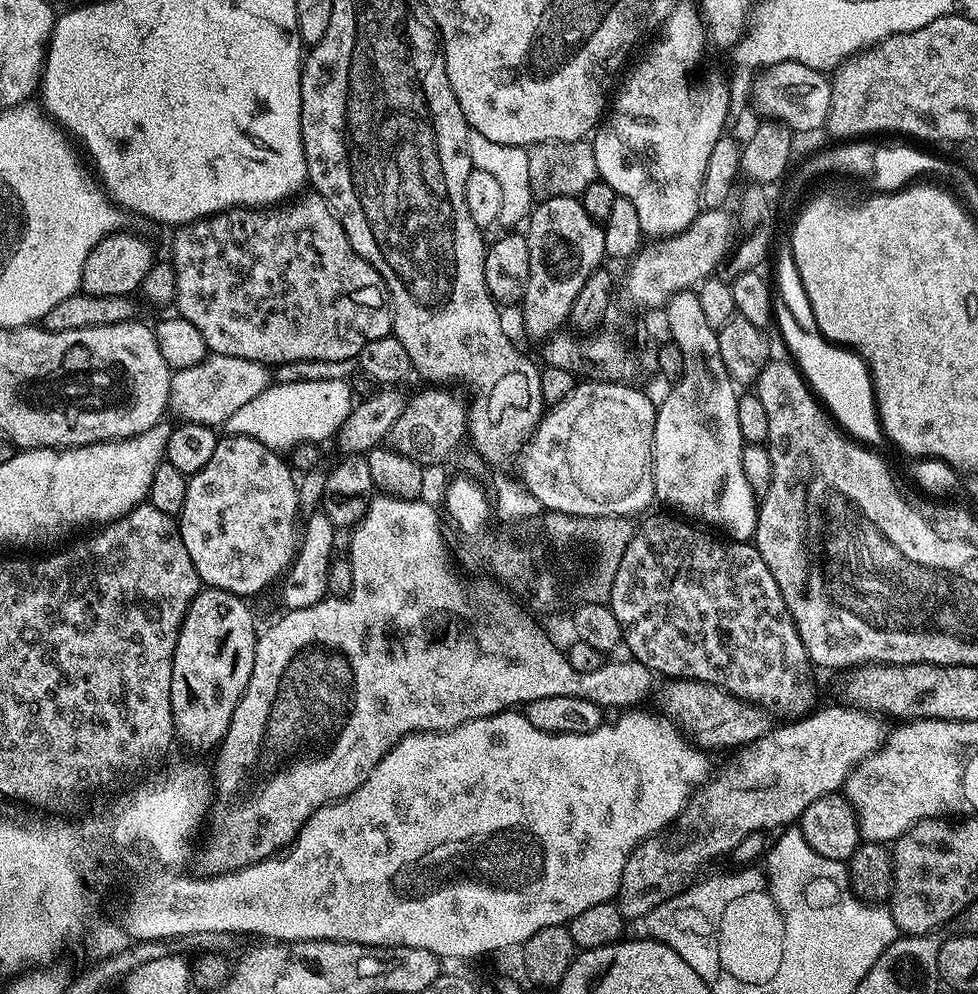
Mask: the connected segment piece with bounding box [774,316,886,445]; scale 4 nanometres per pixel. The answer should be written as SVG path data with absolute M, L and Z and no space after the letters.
M798 317L779 320L775 321L774 328L780 331L785 346L792 351L791 359L800 369L801 376L808 381L813 393L822 401L823 407L830 413L833 421L851 439L863 445L869 441L879 441L884 444L886 439L882 433L877 432L875 426L875 416L872 411L874 402L869 395L872 373L868 371L867 364L855 352L825 340L819 331L811 327L803 328Z

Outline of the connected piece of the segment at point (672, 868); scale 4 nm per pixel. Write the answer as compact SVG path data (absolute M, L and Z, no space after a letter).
M843 707L816 708L811 714L793 719L796 720L793 724L773 727L772 731L747 745L739 753L741 756L737 758L736 765L725 776L713 779L688 801L671 830L665 831L663 835L650 836L637 844L622 870L620 891L614 897L614 903L624 915L625 921L643 921L650 910L662 906L662 902L666 902L677 892L684 891L689 879L688 868L682 861L676 860L675 852L681 852L684 856L705 856L712 860L723 852L734 851L747 836L752 836L755 832L764 832L767 828L780 830L785 826L795 825L810 802L818 802L818 798L829 796L831 792L840 792L850 773L866 757L874 755L886 740L886 729L884 730L884 724L880 721L883 719L879 715L865 712L863 708Z

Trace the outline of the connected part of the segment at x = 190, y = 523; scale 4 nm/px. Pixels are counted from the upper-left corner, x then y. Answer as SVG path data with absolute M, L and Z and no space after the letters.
M230 435L218 440L210 462L190 476L186 502L178 517L182 542L186 542L201 585L253 598L287 573L302 543L302 507L297 485L289 461L281 453L262 446L262 442L249 436Z

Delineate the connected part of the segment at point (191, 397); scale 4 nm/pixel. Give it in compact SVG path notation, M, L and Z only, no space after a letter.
M211 353L198 366L177 369L171 380L169 409L181 421L210 427L223 425L235 410L256 398L270 383L269 367L250 359Z

